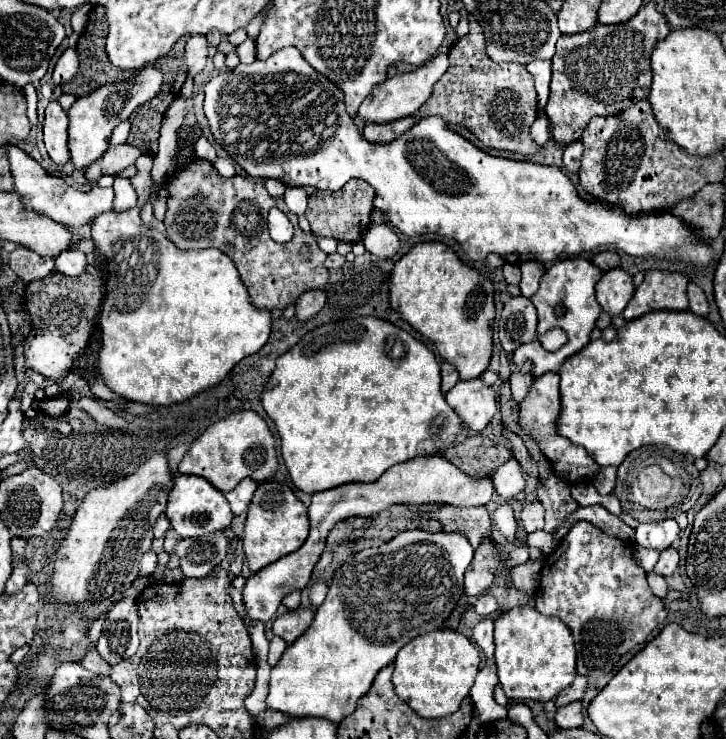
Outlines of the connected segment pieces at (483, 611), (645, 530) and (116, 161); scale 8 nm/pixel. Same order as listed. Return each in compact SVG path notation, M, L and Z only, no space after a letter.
M483 595L483 597L479 597L477 603L475 603L475 611L477 611L481 617L491 615L495 609L497 609L497 601L495 601L493 595Z
M675 519L655 521L655 523L641 523L635 529L635 541L643 547L651 547L657 551L665 551L675 543L679 535L679 525Z
M131 143L109 147L109 151L105 151L105 155L101 159L97 159L97 163L93 163L93 167L85 169L85 177L91 183L97 183L97 179L101 175L121 173L125 167L133 165L137 161L137 157L141 157L141 153L143 151Z

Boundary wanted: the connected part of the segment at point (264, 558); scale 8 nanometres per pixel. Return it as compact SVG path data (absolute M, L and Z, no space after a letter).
M277 481L261 483L249 505L243 533L243 555L247 559L251 573L259 573L269 563L297 551L305 543L307 533L309 533L307 507L295 497L291 487Z

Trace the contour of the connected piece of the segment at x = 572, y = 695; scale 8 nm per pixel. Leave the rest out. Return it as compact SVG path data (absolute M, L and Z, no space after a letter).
M577 675L575 681L573 681L565 691L561 691L561 693L557 695L555 705L557 705L557 707L563 707L563 705L567 705L567 703L579 701L579 699L583 697L583 693L585 693L585 687L587 687L587 679L581 677L581 675Z

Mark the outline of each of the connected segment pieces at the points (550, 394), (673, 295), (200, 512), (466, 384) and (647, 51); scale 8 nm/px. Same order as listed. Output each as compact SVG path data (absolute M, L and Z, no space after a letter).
M549 373L543 375L541 379L535 379L529 387L529 393L525 397L525 401L519 405L519 427L525 435L529 435L541 449L541 453L553 463L553 471L567 483L583 483L583 481L591 481L597 471L599 465L587 455L587 451L579 445L573 445L567 437L559 435L557 431L557 421L561 415L561 395L559 395L559 375L557 373Z
M651 269L645 273L643 283L635 289L627 309L625 319L641 317L655 309L685 311L687 309L687 277L681 273L667 273Z
M177 475L175 487L169 493L165 515L179 537L197 537L205 533L213 533L217 529L229 527L233 519L233 513L225 495L217 487L207 483L207 479L201 479L195 475Z
M481 379L459 381L445 393L445 401L461 417L461 425L475 433L481 433L497 413L495 393Z
M647 3L635 17L617 25L597 23L591 31L563 35L551 59L551 95L545 105L551 139L569 145L581 139L581 131L595 115L615 115L649 97L653 47L671 33L667 19L655 3Z

